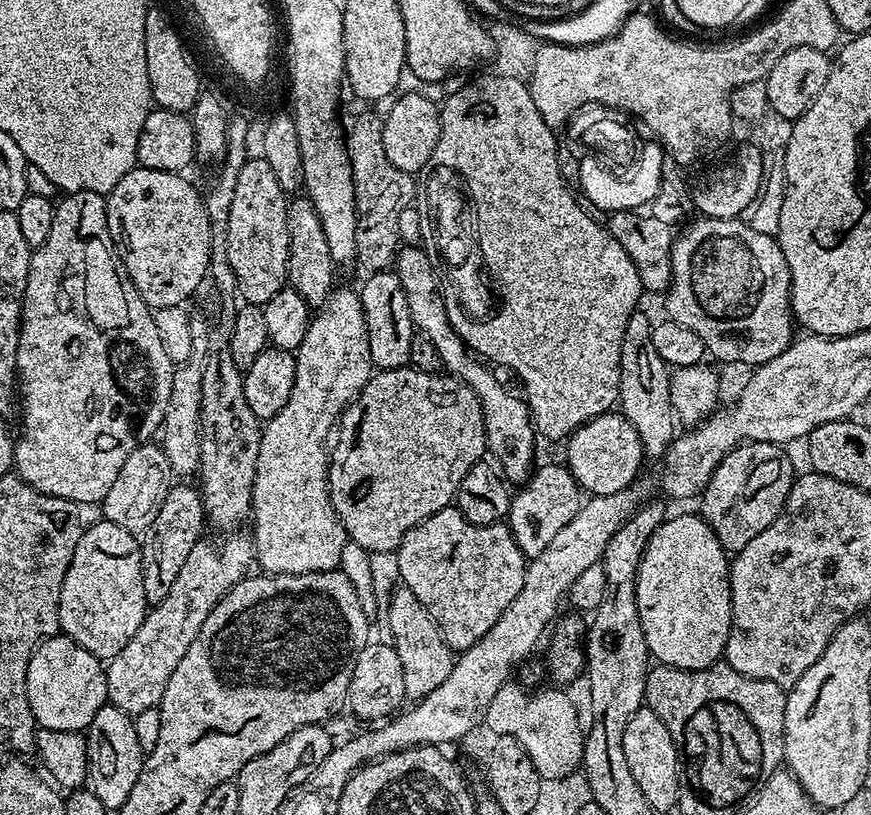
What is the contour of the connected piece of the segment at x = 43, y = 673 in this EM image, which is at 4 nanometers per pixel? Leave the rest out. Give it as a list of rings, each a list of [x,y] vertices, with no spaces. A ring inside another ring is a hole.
[[[51,636],[36,647],[30,658],[30,666],[26,670],[26,694],[30,710],[40,728],[83,733],[90,726],[94,714],[98,714],[98,710],[108,698],[105,665],[97,656],[90,654],[90,650],[78,646],[78,642],[74,642],[69,636]]]

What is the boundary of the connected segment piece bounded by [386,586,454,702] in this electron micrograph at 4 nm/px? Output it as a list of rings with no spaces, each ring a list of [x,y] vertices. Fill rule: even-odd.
[[[397,587],[390,598],[386,624],[393,631],[392,647],[402,661],[402,683],[406,686],[404,695],[409,701],[420,701],[436,690],[450,674],[454,661],[453,649],[445,642],[428,608],[422,606],[422,602],[418,602],[418,598],[414,598],[414,594],[410,594],[406,587]]]

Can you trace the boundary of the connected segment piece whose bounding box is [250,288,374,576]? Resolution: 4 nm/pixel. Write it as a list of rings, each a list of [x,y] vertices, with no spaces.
[[[348,288],[333,291],[332,296],[323,304],[322,307],[309,319],[308,329],[306,330],[306,338],[302,338],[302,342],[295,350],[296,369],[294,370],[294,390],[290,394],[290,398],[286,401],[286,406],[282,406],[282,410],[278,410],[278,414],[274,414],[274,418],[270,418],[263,425],[260,433],[260,445],[258,446],[258,466],[256,467],[256,477],[254,478],[254,490],[252,491],[252,510],[250,513],[251,523],[256,523],[256,536],[254,535],[254,560],[257,565],[261,564],[265,573],[277,576],[278,574],[306,574],[307,572],[334,572],[340,567],[340,559],[342,558],[342,550],[348,545],[349,538],[344,532],[342,522],[338,518],[338,514],[334,510],[334,506],[330,502],[330,494],[328,493],[328,462],[330,459],[329,449],[324,449],[324,443],[328,440],[328,435],[333,435],[334,425],[337,423],[338,417],[344,413],[344,409],[355,400],[361,390],[366,386],[366,382],[374,374],[374,365],[370,358],[370,342],[368,341],[368,331],[366,330],[366,322],[364,321],[364,311],[362,310],[362,302],[360,301],[359,291]]]

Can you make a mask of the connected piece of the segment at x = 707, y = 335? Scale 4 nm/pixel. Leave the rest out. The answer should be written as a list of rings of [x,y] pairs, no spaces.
[[[696,218],[681,236],[679,233],[673,239],[672,283],[664,298],[667,319],[686,326],[686,330],[694,330],[694,334],[702,338],[707,355],[717,356],[728,364],[765,364],[778,358],[794,339],[792,279],[780,241],[774,236],[758,234],[751,223],[740,218]]]

